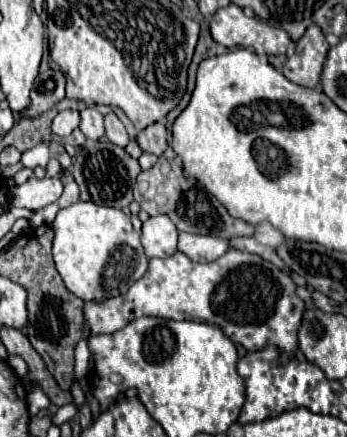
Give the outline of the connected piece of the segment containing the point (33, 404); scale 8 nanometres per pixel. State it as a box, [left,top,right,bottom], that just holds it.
[27,388,50,416]

